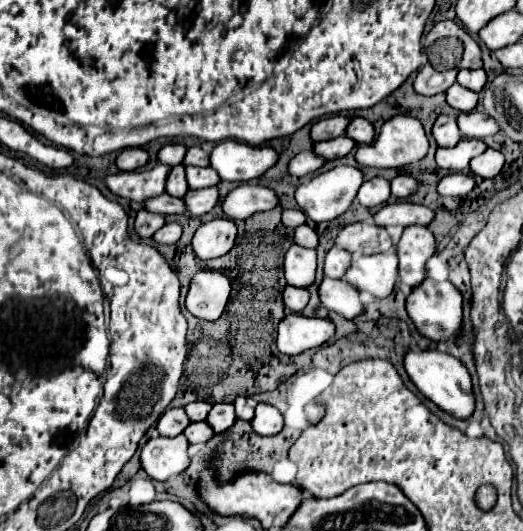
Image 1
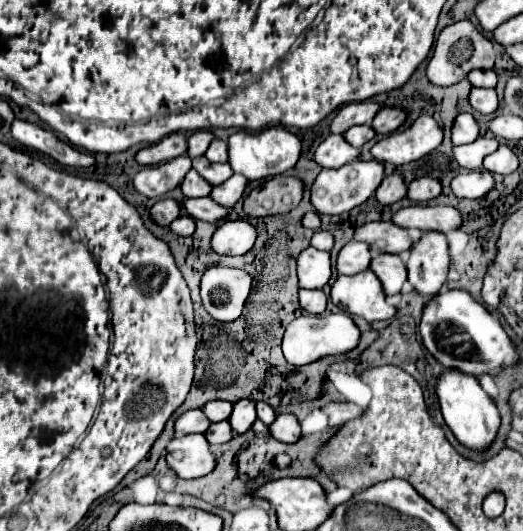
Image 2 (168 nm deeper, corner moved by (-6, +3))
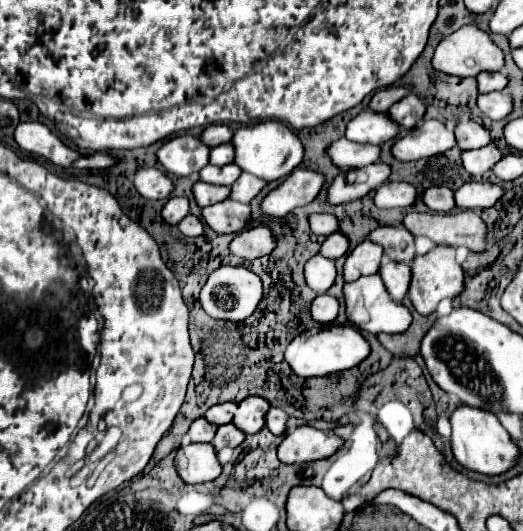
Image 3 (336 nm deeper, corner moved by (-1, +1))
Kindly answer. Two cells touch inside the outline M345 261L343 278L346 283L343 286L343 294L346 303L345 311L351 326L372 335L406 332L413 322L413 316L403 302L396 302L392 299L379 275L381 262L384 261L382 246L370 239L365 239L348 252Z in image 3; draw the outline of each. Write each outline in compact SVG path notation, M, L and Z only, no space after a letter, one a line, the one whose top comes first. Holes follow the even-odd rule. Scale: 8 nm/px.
M365 239L348 252L345 261L343 278L351 283L360 277L379 274L381 262L384 261L384 251L382 246Z
M379 274L360 277L351 283L343 286L345 295L346 315L351 326L359 328L361 332L368 332L372 335L379 333L404 333L413 322L413 316L403 302L396 302L388 294L384 281Z

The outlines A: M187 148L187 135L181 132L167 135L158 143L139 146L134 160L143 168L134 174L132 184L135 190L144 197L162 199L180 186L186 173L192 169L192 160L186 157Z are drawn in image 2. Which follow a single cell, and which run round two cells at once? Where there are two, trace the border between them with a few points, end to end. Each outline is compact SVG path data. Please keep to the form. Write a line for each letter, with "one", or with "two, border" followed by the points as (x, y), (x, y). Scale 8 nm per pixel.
A: two, border (185, 156), (175, 156), (164, 162), (143, 167)

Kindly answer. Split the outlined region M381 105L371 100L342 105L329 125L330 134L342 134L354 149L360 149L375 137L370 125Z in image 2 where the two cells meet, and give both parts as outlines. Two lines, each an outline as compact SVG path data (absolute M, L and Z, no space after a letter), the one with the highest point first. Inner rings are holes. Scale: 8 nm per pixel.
M371 100L342 105L329 125L330 134L343 134L354 125L370 124L381 105Z
M370 124L354 125L342 134L345 141L349 142L354 149L360 149L365 144L375 137L375 131Z

